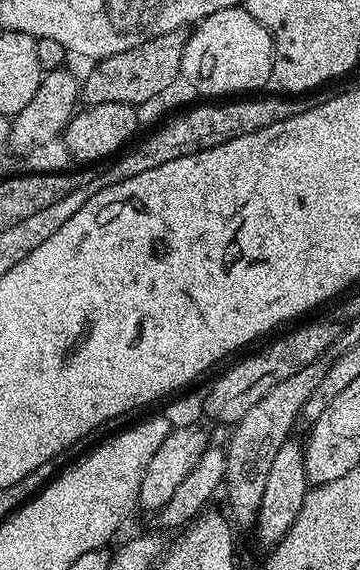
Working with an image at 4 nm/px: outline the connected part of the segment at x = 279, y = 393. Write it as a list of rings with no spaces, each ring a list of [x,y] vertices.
[[[324,356],[313,360],[313,364],[305,364],[301,372],[293,372],[281,384],[269,388],[249,412],[235,423],[231,431],[231,439],[225,445],[227,455],[227,477],[225,479],[225,494],[227,490],[227,506],[231,509],[229,518],[236,527],[250,531],[255,525],[261,499],[265,496],[265,484],[269,477],[269,468],[277,457],[277,448],[285,444],[292,437],[291,429],[295,421],[299,422],[303,413],[303,406],[313,396],[313,392],[321,385],[325,372],[329,372],[331,358]]]

